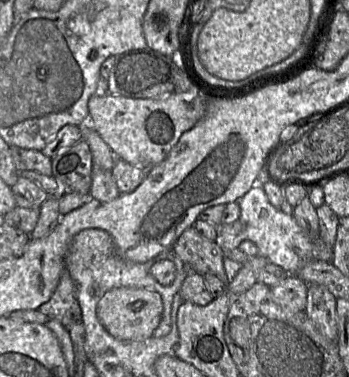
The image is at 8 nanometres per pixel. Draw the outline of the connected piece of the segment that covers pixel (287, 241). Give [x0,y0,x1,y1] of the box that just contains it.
[233,186,333,275]

